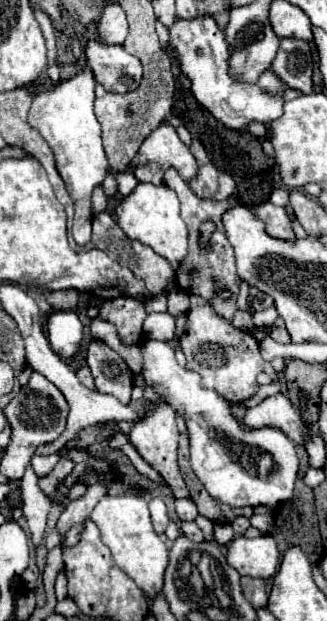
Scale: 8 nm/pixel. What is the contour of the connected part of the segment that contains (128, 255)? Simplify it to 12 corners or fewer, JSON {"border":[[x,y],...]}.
{"border":[[101,212],[91,248],[105,250],[153,296],[175,278],[173,266],[131,240]]}

